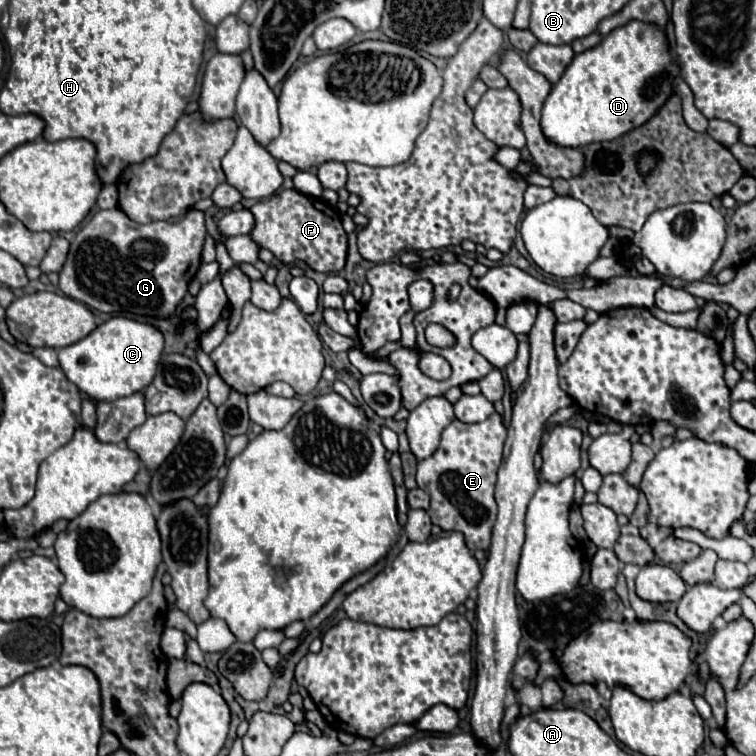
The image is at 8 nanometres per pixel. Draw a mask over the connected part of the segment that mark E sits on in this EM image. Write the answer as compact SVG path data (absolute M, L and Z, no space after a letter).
M497 412L477 424L465 424L453 420L441 436L441 444L431 458L417 464L417 486L431 496L431 508L427 510L431 522L443 530L457 530L465 536L469 550L487 550L491 530L497 516L497 504L493 498L497 484L497 470L503 458L503 444L507 428Z

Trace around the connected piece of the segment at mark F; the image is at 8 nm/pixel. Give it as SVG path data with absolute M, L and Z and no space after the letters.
M281 190L269 200L261 200L249 208L255 216L251 238L275 254L287 266L295 262L307 264L315 272L339 272L347 260L347 232L341 226L339 214L323 198L305 196L297 190Z

